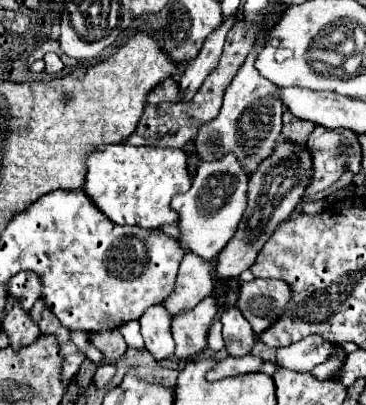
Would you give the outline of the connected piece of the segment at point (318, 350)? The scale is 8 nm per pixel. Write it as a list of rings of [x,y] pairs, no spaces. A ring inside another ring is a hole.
[[[304,337],[302,341],[278,349],[276,363],[284,369],[300,373],[310,372],[334,353],[334,345],[322,337]]]

